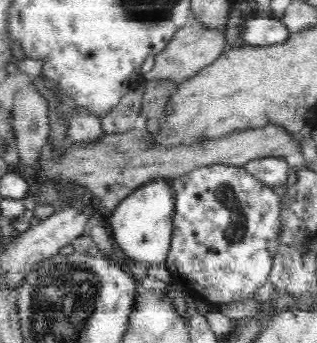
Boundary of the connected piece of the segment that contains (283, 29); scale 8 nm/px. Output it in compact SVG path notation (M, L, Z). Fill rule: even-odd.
M252 16L241 25L243 43L248 45L276 45L284 43L291 33L286 24L274 16Z

